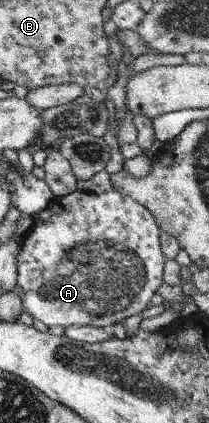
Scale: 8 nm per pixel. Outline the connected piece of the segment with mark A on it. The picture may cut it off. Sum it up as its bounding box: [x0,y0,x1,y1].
[16,189,167,327]

